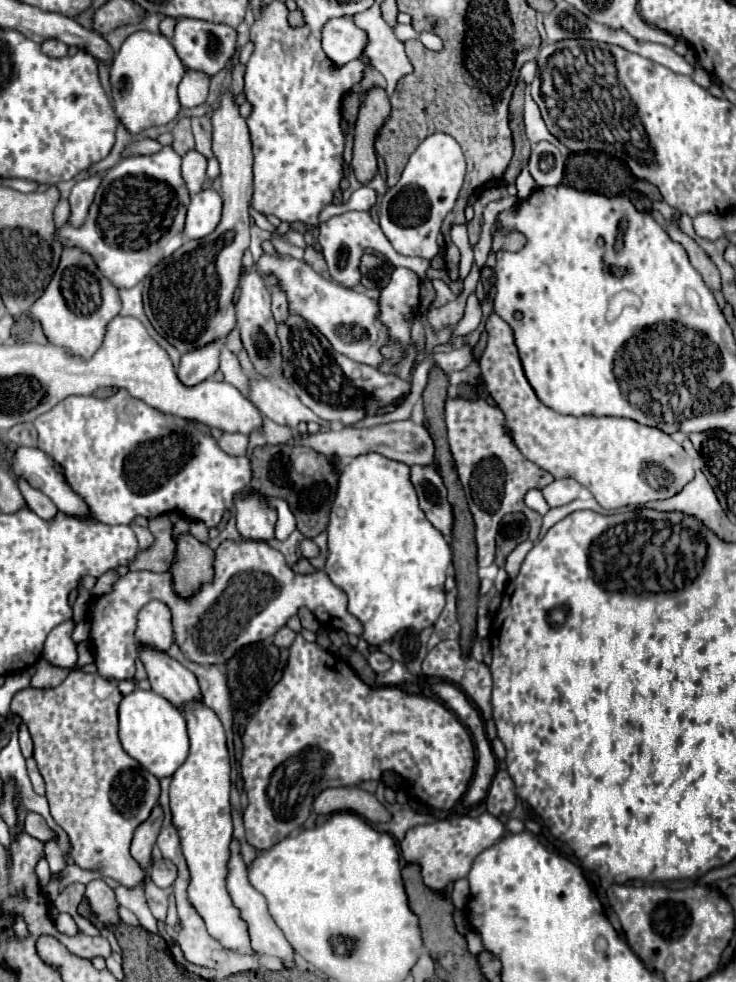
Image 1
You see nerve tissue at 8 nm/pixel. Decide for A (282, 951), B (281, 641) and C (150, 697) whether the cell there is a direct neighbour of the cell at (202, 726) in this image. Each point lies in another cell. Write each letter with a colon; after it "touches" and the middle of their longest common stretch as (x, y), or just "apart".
A: touches (231, 900)
B: apart
C: touches (188, 740)

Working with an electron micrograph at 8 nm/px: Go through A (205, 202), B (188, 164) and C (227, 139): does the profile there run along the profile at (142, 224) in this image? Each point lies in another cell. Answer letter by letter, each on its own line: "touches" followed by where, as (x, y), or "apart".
A: touches (185, 216)
B: touches (183, 178)
C: touches (164, 259)

